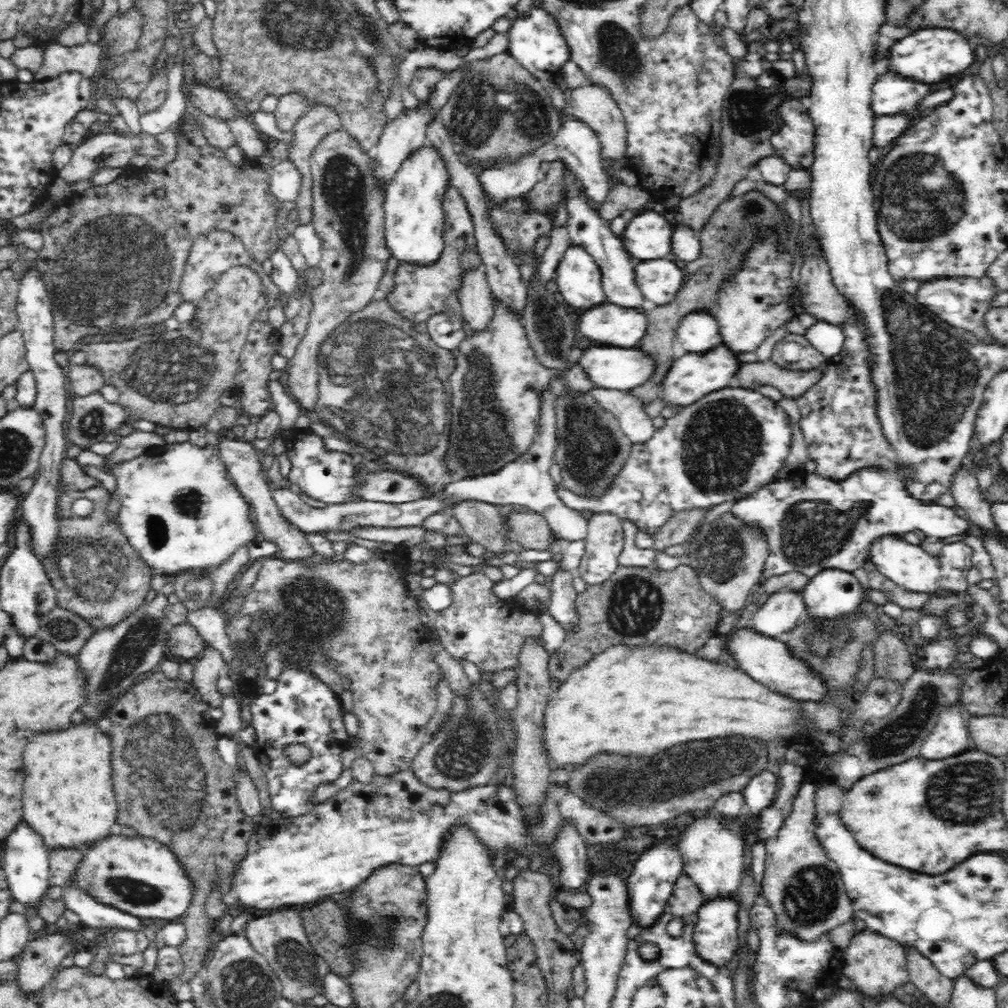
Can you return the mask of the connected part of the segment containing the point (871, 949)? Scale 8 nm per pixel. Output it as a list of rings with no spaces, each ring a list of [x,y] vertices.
[[[868,930],[856,932],[848,947],[844,949],[843,958],[842,970],[844,970],[844,974],[848,978],[852,978],[862,992],[866,992],[870,996],[880,996],[880,994],[892,992],[909,981],[905,950],[900,944],[877,933]]]

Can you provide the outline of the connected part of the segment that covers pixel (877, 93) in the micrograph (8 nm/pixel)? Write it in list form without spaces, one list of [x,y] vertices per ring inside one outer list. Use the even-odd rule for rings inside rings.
[[[883,70],[873,86],[870,109],[876,118],[900,115],[914,123],[924,114],[923,100],[930,92],[932,90],[926,83]]]

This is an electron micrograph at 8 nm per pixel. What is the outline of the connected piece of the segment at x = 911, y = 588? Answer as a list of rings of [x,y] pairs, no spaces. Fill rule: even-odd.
[[[884,537],[873,544],[870,560],[878,570],[892,582],[908,592],[941,596],[942,598],[960,598],[960,604],[950,606],[942,618],[949,626],[964,626],[972,618],[972,612],[965,598],[968,596],[968,572],[973,567],[972,549],[962,541],[957,543],[945,542],[940,555],[933,557],[924,551],[920,545],[914,545],[898,537]]]

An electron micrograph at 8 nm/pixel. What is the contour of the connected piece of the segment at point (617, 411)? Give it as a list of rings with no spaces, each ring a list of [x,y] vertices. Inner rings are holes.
[[[595,387],[590,397],[602,408],[618,419],[620,429],[631,442],[648,440],[654,434],[652,419],[636,398],[626,397],[622,391]]]

